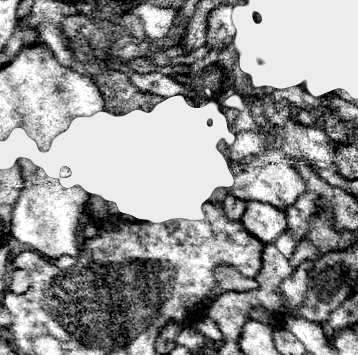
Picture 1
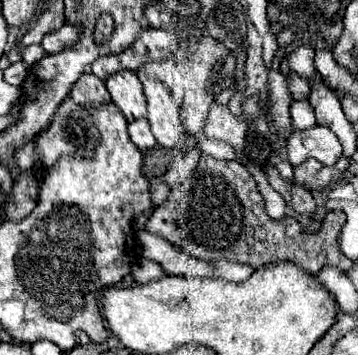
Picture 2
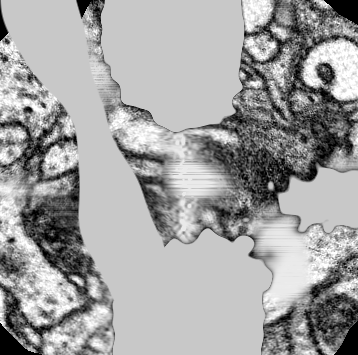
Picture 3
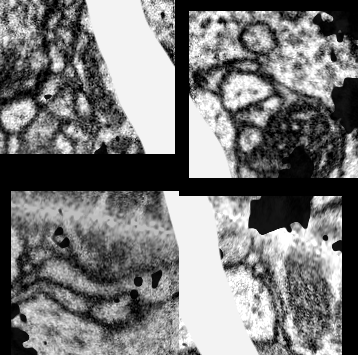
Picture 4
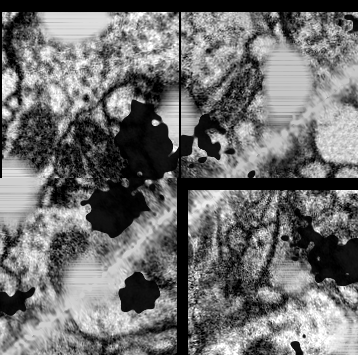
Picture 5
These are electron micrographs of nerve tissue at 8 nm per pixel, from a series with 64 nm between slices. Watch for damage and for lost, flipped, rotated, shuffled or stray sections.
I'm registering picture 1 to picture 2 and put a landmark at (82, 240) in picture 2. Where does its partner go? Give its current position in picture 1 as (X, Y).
(134, 275)

